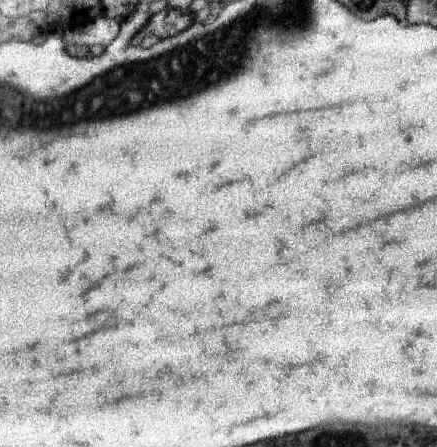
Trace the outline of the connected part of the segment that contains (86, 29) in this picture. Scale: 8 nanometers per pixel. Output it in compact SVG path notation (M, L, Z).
M97 17L95 20L89 20L87 24L81 24L81 26L70 26L62 28L63 44L68 46L69 44L77 44L77 46L96 46L103 47L109 46L110 42L113 42L117 38L120 27L120 20Z

